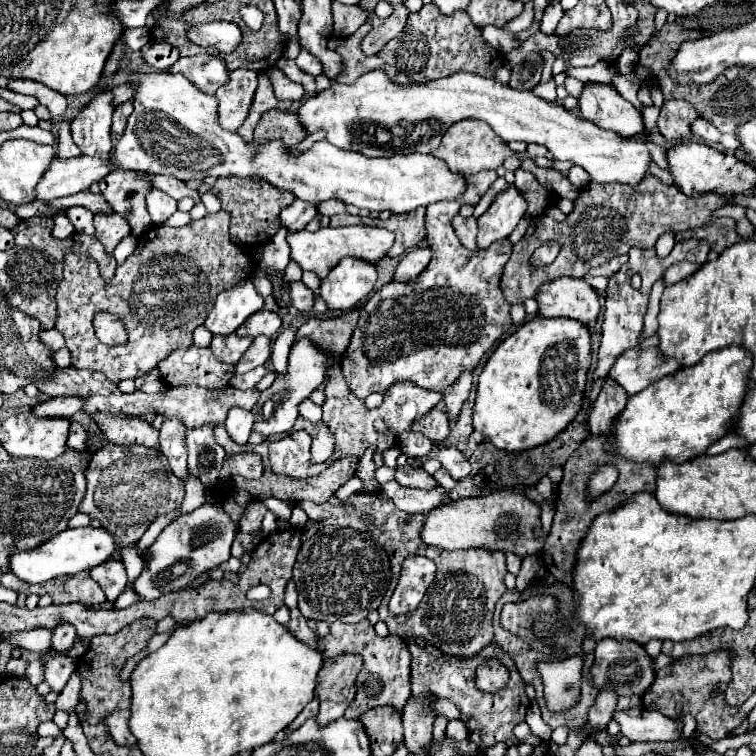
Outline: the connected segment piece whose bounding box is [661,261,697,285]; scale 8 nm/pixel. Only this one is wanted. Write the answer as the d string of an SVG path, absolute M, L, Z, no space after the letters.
M677 263L677 265L671 265L665 273L663 273L663 283L665 285L675 285L675 283L679 283L681 279L685 279L685 277L689 277L693 271L697 269L697 265L695 263Z

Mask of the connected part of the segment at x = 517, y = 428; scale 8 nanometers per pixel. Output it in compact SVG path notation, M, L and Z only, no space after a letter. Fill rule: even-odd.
M535 317L511 333L489 357L477 383L473 427L503 451L527 451L553 441L583 407L591 343L587 325Z

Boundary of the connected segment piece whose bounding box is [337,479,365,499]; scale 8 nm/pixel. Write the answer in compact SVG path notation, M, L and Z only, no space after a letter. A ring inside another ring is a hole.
M351 479L345 487L341 487L341 489L337 491L337 497L339 497L339 499L343 499L345 495L361 493L361 491L363 491L363 487L365 487L365 485L363 485L363 481L361 481L361 479Z

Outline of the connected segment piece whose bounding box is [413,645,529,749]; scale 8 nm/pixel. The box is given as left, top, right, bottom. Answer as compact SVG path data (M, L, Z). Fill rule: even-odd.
M415 645L415 651L413 651L413 695L425 695L425 693L431 691L431 695L447 697L449 701L459 705L461 711L463 711L461 721L467 725L471 741L475 741L481 749L491 747L499 741L507 741L507 743L511 741L511 745L515 745L517 741L515 741L515 735L513 735L513 727L517 723L525 721L525 713L527 713L527 707L529 707L529 697L525 693L525 681L515 671L515 679L511 679L505 689L501 689L497 693L481 691L475 685L475 671L485 659L505 661L503 659L503 649L495 647L495 645L489 645L481 651L481 657L465 659L465 657L449 657L449 655L433 657L425 649Z

